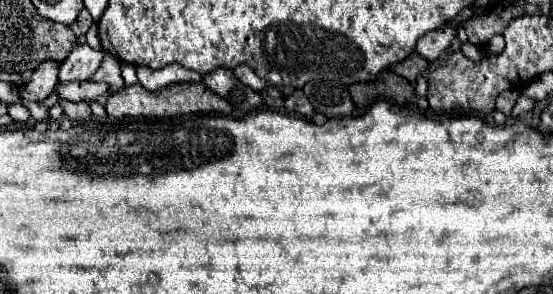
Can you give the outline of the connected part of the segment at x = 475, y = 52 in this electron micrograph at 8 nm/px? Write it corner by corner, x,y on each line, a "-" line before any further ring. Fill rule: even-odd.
464,43
462,45
462,53
468,57
468,59
472,59
474,63
478,63
478,61
482,61
482,59
486,59
486,55
484,55
484,51
480,49
480,47
476,47
476,45
472,45
472,43

